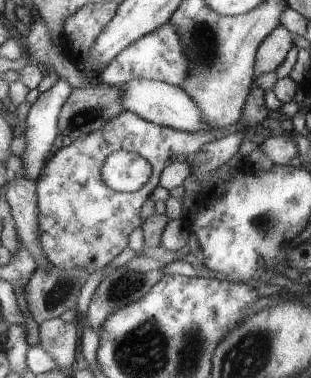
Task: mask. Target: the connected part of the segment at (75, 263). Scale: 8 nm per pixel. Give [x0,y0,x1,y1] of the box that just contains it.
[35,111,224,274]

